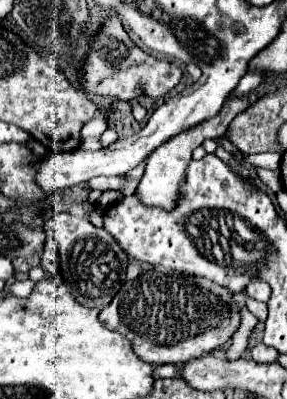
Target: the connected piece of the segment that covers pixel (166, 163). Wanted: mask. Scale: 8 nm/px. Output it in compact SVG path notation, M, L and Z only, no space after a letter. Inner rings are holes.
M231 97L231 99L225 101L223 109L213 119L207 119L207 121L195 125L193 129L181 133L179 137L171 137L173 141L169 139L169 141L165 141L165 145L157 147L151 153L151 157L147 159L145 173L143 173L143 177L141 177L139 185L137 185L135 195L139 197L139 201L145 207L159 207L159 209L173 209L173 207L177 207L177 197L181 197L181 181L185 181L185 169L187 169L187 165L191 161L193 149L199 147L205 139L217 139L217 137L221 137L227 131L227 127L233 121L233 117L237 113L241 113L243 109L247 109L247 107L249 107L247 99L243 99L243 97Z

